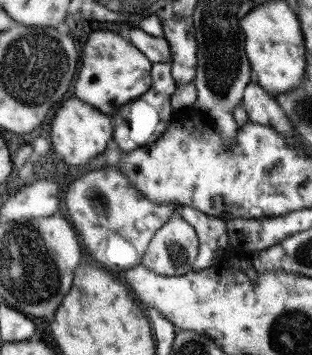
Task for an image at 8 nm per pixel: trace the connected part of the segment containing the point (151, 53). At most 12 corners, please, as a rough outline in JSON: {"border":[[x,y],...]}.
{"border":[[126,26],[135,46],[152,64],[170,62],[166,39],[148,35],[138,26]]}

